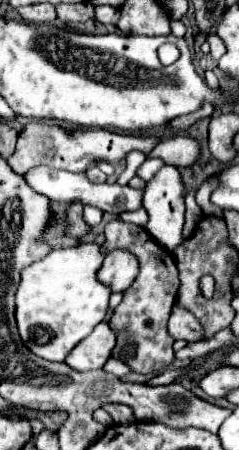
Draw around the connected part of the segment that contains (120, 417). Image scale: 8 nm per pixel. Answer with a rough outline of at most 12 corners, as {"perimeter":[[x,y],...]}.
{"perimeter":[[108,403],[116,423],[132,423],[134,411],[122,403]]}

